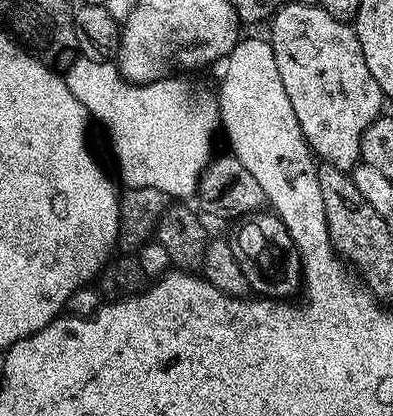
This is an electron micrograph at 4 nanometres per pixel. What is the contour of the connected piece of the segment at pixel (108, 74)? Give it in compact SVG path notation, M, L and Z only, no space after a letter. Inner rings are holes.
M82 55L64 73L65 84L83 102L90 117L97 120L109 131L109 144L113 147L113 156L117 159L117 168L121 171L120 183L125 188L150 188L163 190L171 198L177 196L192 197L201 181L201 173L209 164L209 112L197 104L189 104L193 96L189 88L178 78L156 80L150 84L130 84L121 74L116 63L105 58Z

